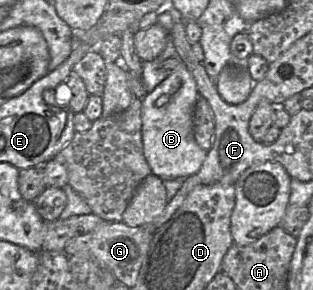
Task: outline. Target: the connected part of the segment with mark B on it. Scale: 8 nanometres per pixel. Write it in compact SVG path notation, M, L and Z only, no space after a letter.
M184 64L142 99L143 153L152 174L163 181L187 178L199 171L207 151L196 142L193 132L193 112L198 98L196 82Z

